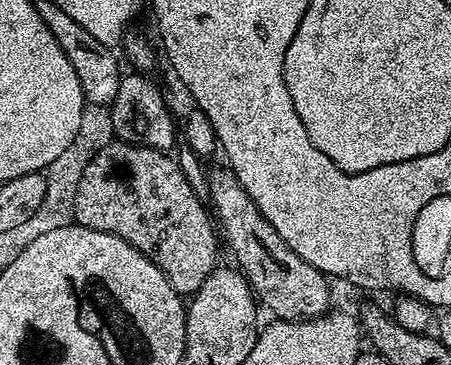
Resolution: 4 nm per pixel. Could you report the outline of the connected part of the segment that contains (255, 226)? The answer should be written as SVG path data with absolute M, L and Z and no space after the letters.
M221 166L213 171L211 169L207 175L207 199L210 201L215 223L222 233L223 241L225 238L236 255L235 263L239 271L247 276L257 301L263 307L265 304L273 312L273 317L282 320L313 320L315 316L322 316L329 311L331 304L328 303L332 300L328 293L329 277L310 266L310 262L306 262L298 254L294 254L290 246L286 246L278 230L274 230L274 226L266 222L262 210L254 206L254 198L246 194L242 182L238 182L231 168Z

